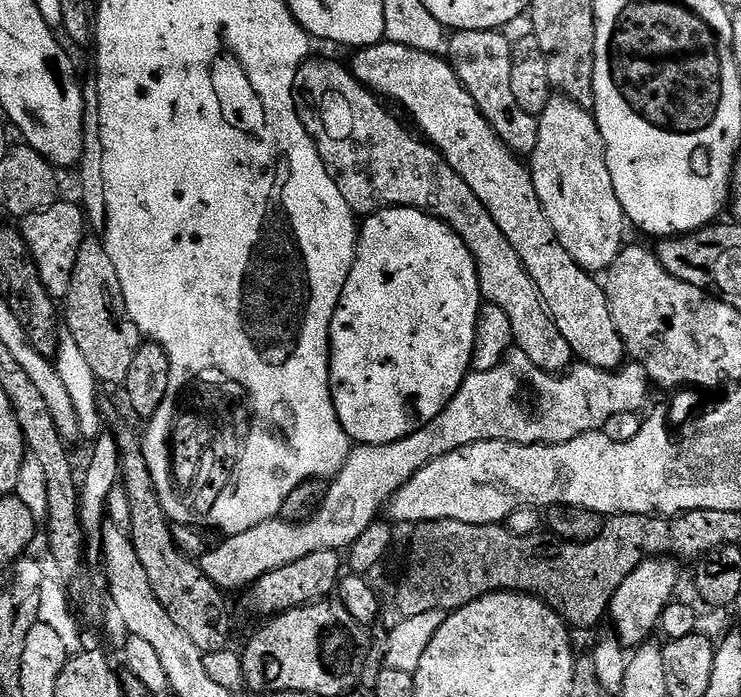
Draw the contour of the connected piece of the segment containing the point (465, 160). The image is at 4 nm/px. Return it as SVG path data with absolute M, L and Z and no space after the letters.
M387 42L361 48L353 56L356 57L353 58L352 64L350 63L350 71L356 77L356 81L377 97L401 104L412 115L413 122L424 131L423 139L439 152L442 159L454 170L454 174L458 174L462 182L466 182L466 186L474 190L474 198L478 198L478 202L486 206L486 214L490 214L498 230L506 234L506 242L514 246L514 254L518 254L522 266L530 274L544 304L544 311L548 313L554 326L558 326L562 338L570 342L573 357L579 363L589 364L607 372L614 372L621 367L626 360L624 343L618 334L618 326L614 326L614 318L610 318L610 306L603 283L593 273L580 268L578 262L570 258L570 254L566 254L566 246L558 242L558 234L554 234L554 226L550 226L538 202L538 196L532 189L532 173L529 165L525 161L523 164L520 161L523 159L500 141L500 136L480 113L447 59L434 52L423 52L410 46L398 46Z

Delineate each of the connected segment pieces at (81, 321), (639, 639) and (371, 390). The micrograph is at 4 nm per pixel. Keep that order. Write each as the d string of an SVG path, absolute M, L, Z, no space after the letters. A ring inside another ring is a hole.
M86 238L80 244L70 290L62 300L62 320L82 350L83 357L89 362L97 381L101 385L123 385L126 374L130 372L130 362L134 362L134 354L141 346L142 337L136 328L126 326L118 274L114 270L114 264L110 262L108 251L99 239Z
M649 558L641 562L618 586L618 590L612 595L610 605L610 617L615 635L621 644L625 646L639 646L649 639L653 631L657 631L660 616L673 603L672 587L680 580L680 572L677 561L672 558ZM632 644L632 645L631 645Z
M384 208L380 212L373 212L359 225L356 242L356 261L352 263L350 274L344 283L338 306L330 322L330 338L328 343L328 377L332 387L332 401L334 410L338 414L338 422L342 422L342 430L346 430L349 440L357 445L389 444L398 442L410 434L414 434L423 424L430 421L444 409L454 398L454 394L462 386L464 377L472 367L472 351L476 337L476 319L480 313L482 297L480 283L476 273L476 259L462 242L458 233L453 232L449 224L435 220L427 212L420 212L416 208Z

